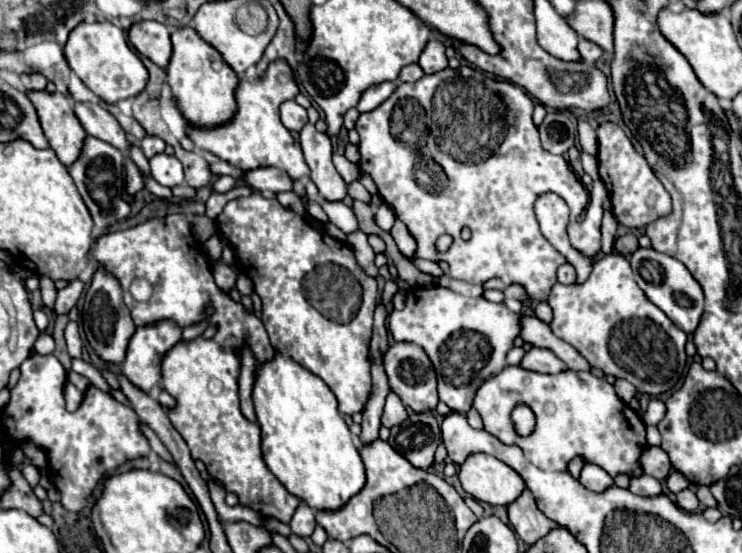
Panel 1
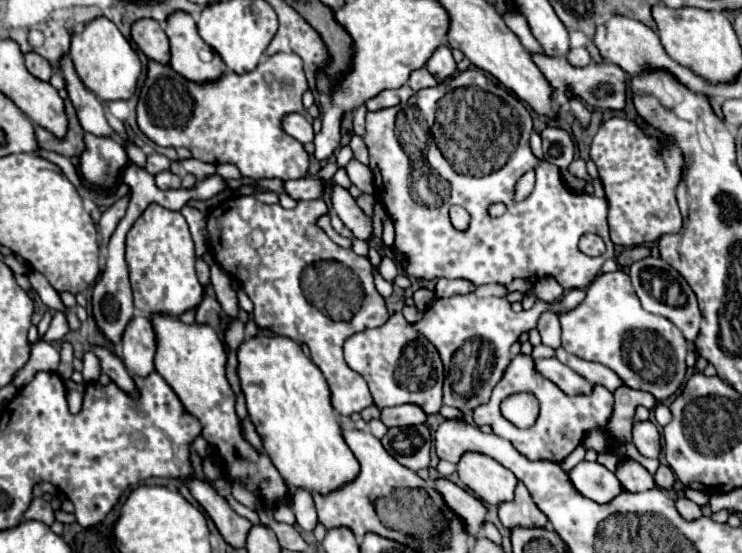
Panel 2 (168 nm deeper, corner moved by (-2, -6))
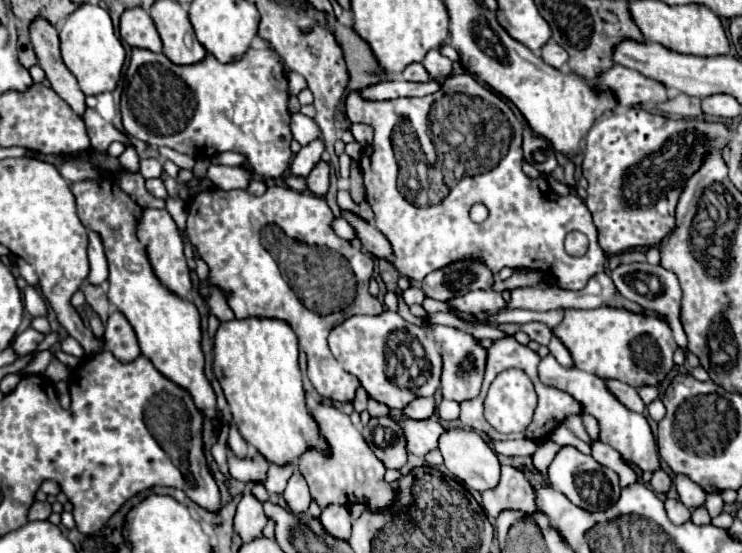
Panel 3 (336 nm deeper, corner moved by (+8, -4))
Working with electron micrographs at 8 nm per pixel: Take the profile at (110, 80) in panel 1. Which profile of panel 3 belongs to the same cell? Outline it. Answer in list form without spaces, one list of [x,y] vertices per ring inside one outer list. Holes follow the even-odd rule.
[[[82,4],[76,12],[72,12],[60,26],[60,50],[64,64],[78,78],[80,90],[84,94],[96,96],[102,92],[112,92],[116,88],[126,60],[126,52],[118,36],[114,34],[108,10],[92,4]]]

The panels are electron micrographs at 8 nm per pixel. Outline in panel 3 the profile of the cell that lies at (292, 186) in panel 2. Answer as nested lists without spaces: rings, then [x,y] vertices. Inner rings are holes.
[[[320,160],[320,162],[312,168],[312,172],[306,176],[306,186],[308,186],[308,190],[310,190],[312,194],[316,194],[316,196],[324,196],[324,194],[328,192],[328,186],[330,186],[328,176],[330,176],[330,166]]]

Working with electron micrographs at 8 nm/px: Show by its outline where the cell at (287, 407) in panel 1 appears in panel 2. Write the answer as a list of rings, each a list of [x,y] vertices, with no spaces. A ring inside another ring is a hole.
[[[256,334],[244,340],[238,346],[238,378],[246,398],[248,418],[252,420],[258,436],[262,438],[264,452],[268,454],[268,458],[278,468],[278,472],[290,488],[306,488],[310,492],[328,494],[358,476],[360,464],[356,462],[352,450],[342,438],[340,424],[330,404],[330,390],[324,380],[324,374],[310,358],[304,356],[296,340],[288,336],[268,338],[266,334]]]

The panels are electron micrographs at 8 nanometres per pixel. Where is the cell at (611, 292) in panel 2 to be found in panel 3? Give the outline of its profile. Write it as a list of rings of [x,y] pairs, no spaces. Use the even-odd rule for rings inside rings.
[[[600,306],[594,310],[564,310],[564,320],[552,328],[554,336],[568,348],[574,364],[600,378],[616,378],[628,386],[658,386],[672,370],[676,342],[670,326],[656,316],[630,312],[626,308]]]

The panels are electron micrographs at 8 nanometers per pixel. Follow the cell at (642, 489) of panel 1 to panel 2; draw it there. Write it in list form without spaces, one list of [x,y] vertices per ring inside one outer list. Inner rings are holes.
[[[632,458],[618,462],[616,476],[622,482],[624,490],[628,490],[628,492],[644,492],[644,490],[650,490],[656,486],[652,474],[640,462],[636,462]]]

